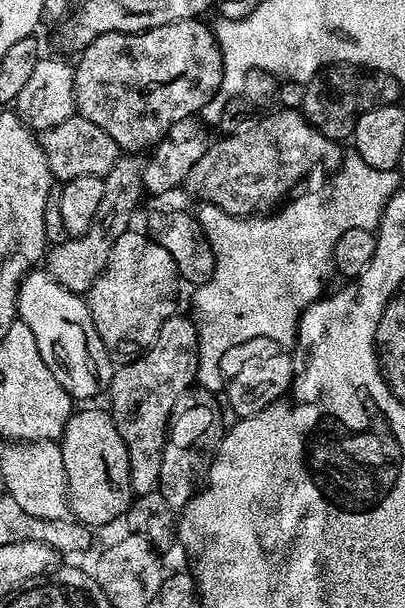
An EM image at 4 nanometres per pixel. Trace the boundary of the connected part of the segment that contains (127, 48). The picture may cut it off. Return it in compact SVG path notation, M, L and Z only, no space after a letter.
M203 19L178 21L177 23L169 23L165 27L153 27L153 31L145 31L144 33L106 33L93 39L93 43L89 43L78 54L79 61L77 60L75 65L75 107L78 116L89 119L89 123L97 123L97 127L101 127L101 131L105 131L105 135L109 135L109 139L113 139L113 143L117 143L120 150L143 151L139 149L148 148L147 150L150 150L158 145L159 140L169 131L169 127L173 127L173 123L181 123L181 119L196 116L207 106L208 102L215 100L221 87L223 56L215 38L214 28L210 24L206 25L205 22L206 20Z

